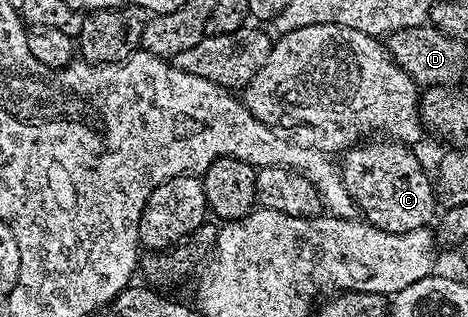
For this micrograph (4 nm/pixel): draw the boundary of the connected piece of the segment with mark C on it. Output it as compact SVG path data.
M377 140L350 146L339 158L341 179L349 187L364 221L392 234L406 234L420 226L428 227L433 209L438 209L439 203L434 194L434 179L417 159L413 151L416 149L396 140L373 141Z

